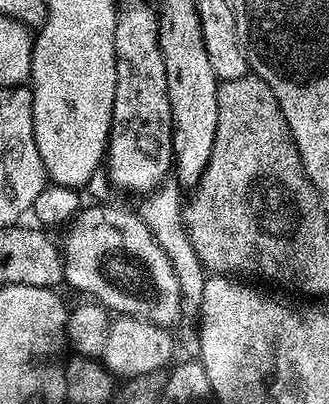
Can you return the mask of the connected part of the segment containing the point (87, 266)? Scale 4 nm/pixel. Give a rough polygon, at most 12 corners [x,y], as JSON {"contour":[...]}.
{"contour":[[84,206],[61,239],[66,286],[174,328],[175,266],[134,210]]}

